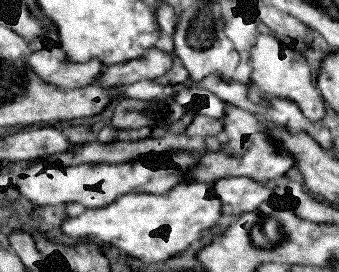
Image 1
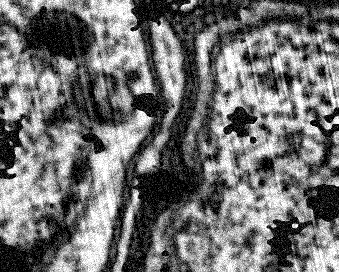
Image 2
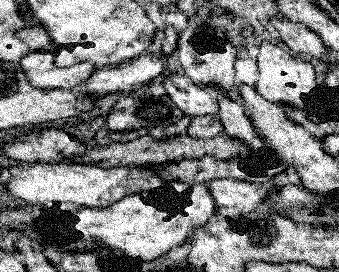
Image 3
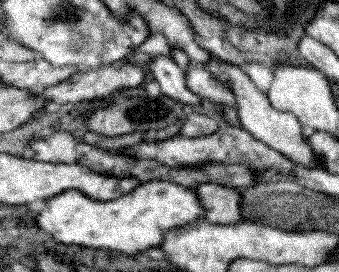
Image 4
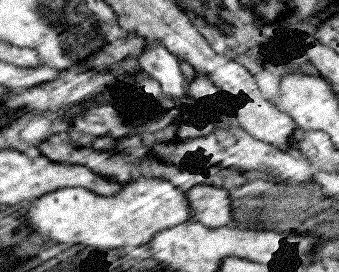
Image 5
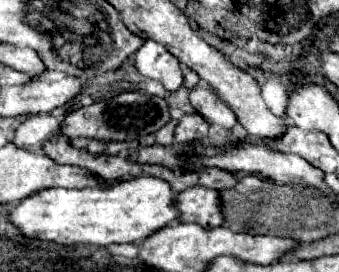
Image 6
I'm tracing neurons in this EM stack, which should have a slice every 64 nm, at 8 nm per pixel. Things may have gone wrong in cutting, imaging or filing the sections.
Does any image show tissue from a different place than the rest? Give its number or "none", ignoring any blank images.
2

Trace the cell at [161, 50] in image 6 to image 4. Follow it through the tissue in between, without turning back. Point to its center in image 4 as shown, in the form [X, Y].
[172, 79]

